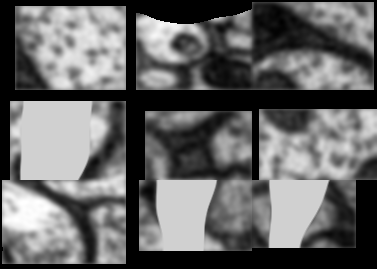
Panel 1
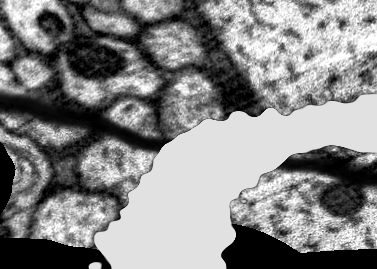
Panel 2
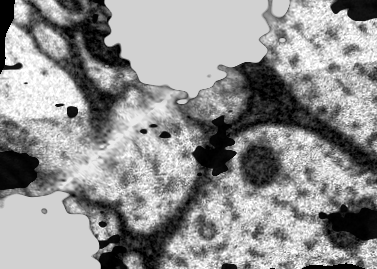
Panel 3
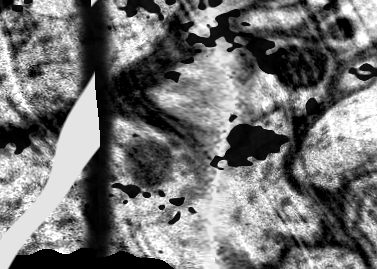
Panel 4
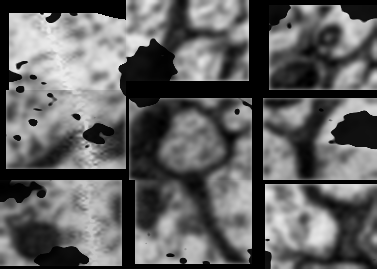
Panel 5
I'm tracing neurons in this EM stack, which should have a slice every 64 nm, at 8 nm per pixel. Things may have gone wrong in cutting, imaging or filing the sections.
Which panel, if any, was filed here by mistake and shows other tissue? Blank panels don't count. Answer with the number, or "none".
none

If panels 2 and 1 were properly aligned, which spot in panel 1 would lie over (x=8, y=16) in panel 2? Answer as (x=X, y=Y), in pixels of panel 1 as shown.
(x=140, y=39)

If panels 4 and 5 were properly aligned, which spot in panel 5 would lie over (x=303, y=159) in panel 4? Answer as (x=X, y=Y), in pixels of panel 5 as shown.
(x=322, y=175)

